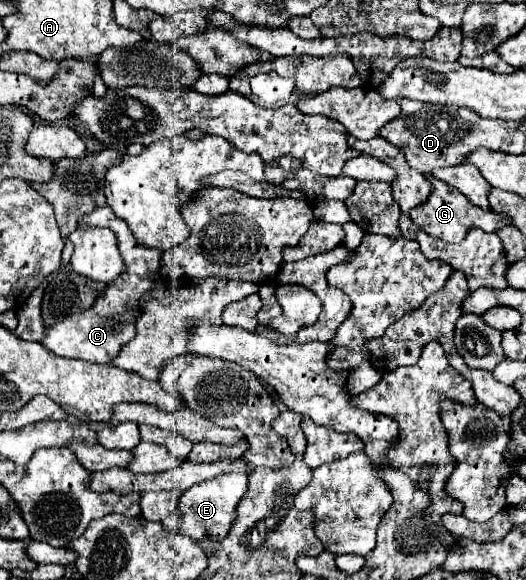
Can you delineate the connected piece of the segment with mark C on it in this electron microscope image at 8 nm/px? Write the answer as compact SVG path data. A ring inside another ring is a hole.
M101 206L99 210L93 210L91 214L83 216L78 221L79 226L111 228L117 236L117 248L123 256L125 270L119 278L115 278L115 282L111 282L111 286L105 286L105 290L95 298L91 310L71 314L59 324L51 326L47 330L43 346L55 352L57 356L79 358L97 364L111 364L113 358L119 354L119 350L135 336L135 314L139 312L139 302L143 302L143 298L147 298L147 294L155 286L155 276L161 266L161 252L155 248L139 246L129 226L109 206Z

